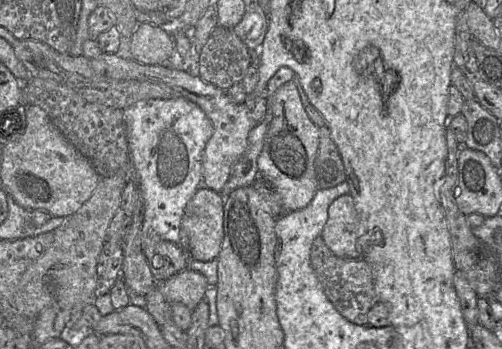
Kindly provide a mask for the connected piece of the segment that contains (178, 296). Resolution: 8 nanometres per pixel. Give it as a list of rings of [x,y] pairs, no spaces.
[[[187,268],[159,283],[162,295],[171,304],[180,302],[192,312],[203,300],[208,282],[204,275]]]

